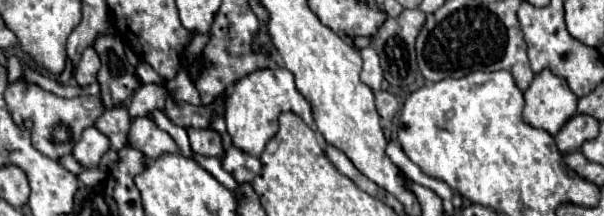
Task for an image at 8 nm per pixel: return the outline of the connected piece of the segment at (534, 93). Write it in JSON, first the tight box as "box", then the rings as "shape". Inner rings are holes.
{"box":[524,69,576,135],"shape":[[[550,69],[538,73],[532,85],[524,91],[524,121],[536,129],[556,135],[562,125],[576,115],[576,95],[564,79],[556,77]]]}

